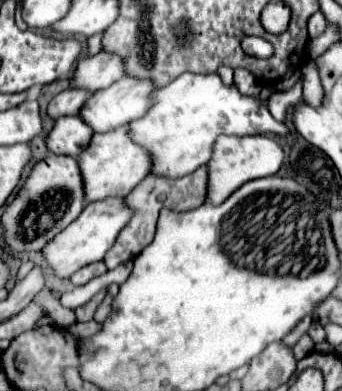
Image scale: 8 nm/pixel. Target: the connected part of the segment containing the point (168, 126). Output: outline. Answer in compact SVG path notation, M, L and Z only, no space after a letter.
M182 74L172 84L158 88L154 92L152 108L138 120L130 124L130 136L134 142L142 144L152 154L152 172L168 178L180 178L184 174L192 174L198 166L206 164L212 156L212 146L220 134L289 134L287 127L274 120L260 96L244 96L238 92L236 84L226 86L218 74Z

